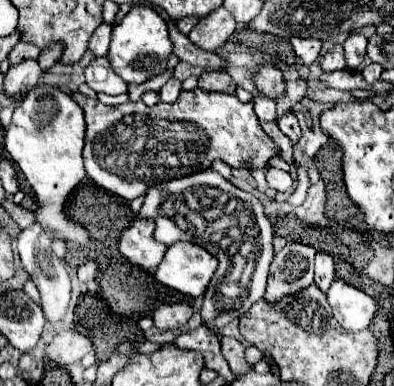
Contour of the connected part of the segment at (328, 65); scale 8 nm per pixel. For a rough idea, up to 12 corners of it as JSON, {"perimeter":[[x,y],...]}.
{"perimeter":[[335,45],[321,61],[323,71],[345,69],[343,47]]}

